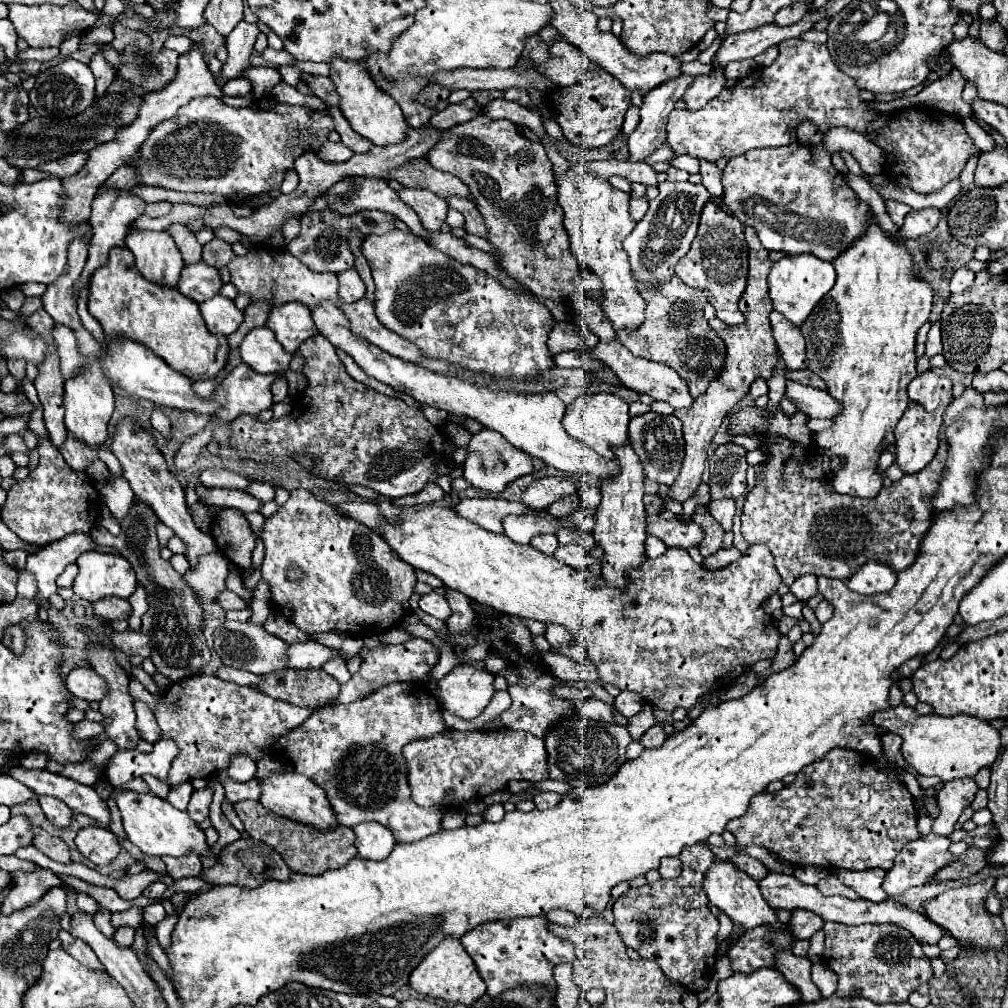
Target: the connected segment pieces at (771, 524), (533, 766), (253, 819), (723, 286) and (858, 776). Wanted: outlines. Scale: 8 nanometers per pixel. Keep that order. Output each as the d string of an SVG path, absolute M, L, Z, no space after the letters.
M970 386L946 408L940 448L928 468L914 474L904 474L888 488L882 488L874 498L838 494L828 478L812 480L802 476L802 464L818 456L812 432L806 426L810 418L804 412L798 410L794 416L786 416L778 406L776 412L766 418L766 408L742 408L730 416L728 432L730 436L744 434L750 438L760 438L758 452L764 454L764 462L754 466L756 484L744 502L744 540L748 544L768 546L786 586L790 586L802 574L848 580L868 560L884 562L896 572L908 568L916 558L924 532L932 524L932 496L936 496L940 488L940 478L948 458L948 442L944 432L966 408L984 408L982 394Z
M500 728L494 732L444 730L432 738L408 742L402 752L408 764L412 798L420 806L458 806L462 802L482 800L496 790L504 790L510 780L540 782L548 778L544 740L512 728Z
M256 800L236 802L234 810L236 810L238 818L244 822L244 828L250 834L250 838L260 840L260 842L272 846L276 852L280 852L280 856L284 858L284 862L288 864L288 868L292 872L322 874L330 868L342 868L344 864L348 864L348 860L352 860L356 856L354 830L348 826L340 824L340 826L334 826L330 830L314 830L306 824L298 824L294 820L288 820L284 816L268 812Z
M708 200L702 210L700 232L696 234L696 240L692 242L688 254L680 260L680 264L676 264L676 276L684 284L700 288L706 294L708 302L716 308L716 314L722 322L730 326L744 324L744 314L738 310L738 302L748 282L748 246L744 240L744 224Z
M836 748L826 758L814 760L804 766L796 780L784 786L780 792L762 792L750 800L750 808L744 816L730 820L728 830L736 836L740 846L764 846L778 858L796 866L820 866L820 868L846 868L866 870L884 868L890 870L896 854L910 840L920 838L916 830L918 810L914 798L898 778L898 774L878 768L876 760L864 758L852 750Z

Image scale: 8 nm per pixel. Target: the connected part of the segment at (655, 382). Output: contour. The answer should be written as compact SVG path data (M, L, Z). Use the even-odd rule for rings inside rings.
M612 340L610 344L598 342L598 346L594 350L594 358L604 362L608 368L612 368L624 386L628 386L632 390L646 392L646 394L650 394L656 400L664 400L672 408L688 408L692 404L692 400L694 400L690 396L690 392L688 392L686 382L670 366L660 364L660 362L652 362L652 360L644 360L644 358L638 358L638 356L632 356L632 352L628 352L624 346L620 346L618 340Z

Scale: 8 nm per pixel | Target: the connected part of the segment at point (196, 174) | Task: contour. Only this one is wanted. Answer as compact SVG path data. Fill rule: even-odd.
M202 96L182 106L172 120L156 124L142 142L140 156L128 162L128 166L138 172L142 184L146 186L160 186L176 192L216 192L226 196L230 202L242 202L250 196L268 193L272 186L278 186L284 172L294 166L294 160L300 154L320 150L332 128L334 124L328 118L328 110L316 112L306 106L278 104L270 96L246 108L234 108L214 96Z

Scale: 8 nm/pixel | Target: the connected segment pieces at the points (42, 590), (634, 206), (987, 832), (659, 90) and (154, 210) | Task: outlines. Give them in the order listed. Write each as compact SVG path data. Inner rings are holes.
M76 534L76 536L66 536L64 540L56 544L48 544L40 548L36 554L28 556L26 562L26 572L32 572L38 584L38 596L48 600L52 594L58 592L56 578L64 572L64 568L72 562L82 552L94 550L94 542L88 534Z
M630 196L630 212L632 218L638 222L648 210L648 198L646 196Z
M988 822L986 826L978 826L974 828L972 832L966 832L966 830L954 830L950 836L948 836L952 842L958 842L958 840L966 840L970 846L978 846L978 848L984 848L984 852L988 852L996 840L1000 840L1000 832L996 828L994 822Z
M682 74L652 88L644 96L644 104L640 108L640 124L628 138L630 160L634 162L644 160L648 154L652 154L656 148L660 148L666 142L668 114L672 112L674 104L682 100L692 80L694 76Z
M156 202L156 204L148 204L146 208L146 216L166 216L172 210L172 202Z

